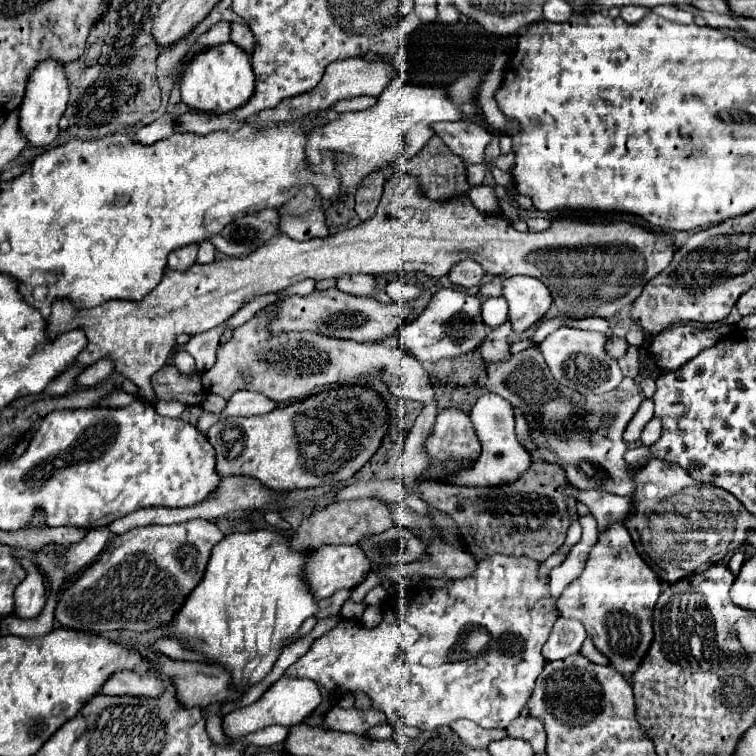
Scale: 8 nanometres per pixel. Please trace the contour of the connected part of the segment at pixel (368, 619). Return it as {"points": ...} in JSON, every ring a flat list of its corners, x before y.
{"points":[[368,606,368,608,364,610,360,622,362,622,362,626,366,626,366,628,372,628,372,626,380,624,380,622,382,622,382,612,380,612,380,608,378,608,378,606]]}

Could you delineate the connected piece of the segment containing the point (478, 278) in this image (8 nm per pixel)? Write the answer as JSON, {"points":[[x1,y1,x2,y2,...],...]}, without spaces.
{"points":[[460,260,458,264,452,266,448,276,450,276,454,286,474,288,474,286,480,286,484,274,486,274,484,268,476,260]]}

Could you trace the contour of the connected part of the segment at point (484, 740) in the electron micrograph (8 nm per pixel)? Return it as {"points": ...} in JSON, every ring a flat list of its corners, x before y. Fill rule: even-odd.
{"points":[[456,720,454,724,450,724,450,728,462,738,464,744,472,748,486,748,492,740,506,738,506,730,484,730,478,728,478,724,474,724,472,720]]}

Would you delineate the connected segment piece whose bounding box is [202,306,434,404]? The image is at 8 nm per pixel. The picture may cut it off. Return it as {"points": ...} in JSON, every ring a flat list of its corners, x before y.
{"points":[[272,306,260,310,252,320,234,330,232,338,218,348,216,364,202,374,204,390,220,394,222,398,230,398,230,394,236,390,252,390,282,404,290,400,302,400,330,386,354,384,360,374,382,372,392,394,402,402,422,402,428,398,428,394,434,398,434,390,422,362,402,352,402,348,392,348,384,342,360,344,354,340,334,340,326,336,314,336,312,332,288,332,274,336,266,328,270,316]]}

